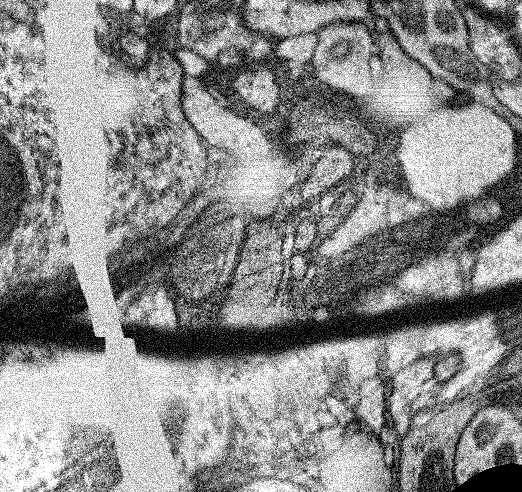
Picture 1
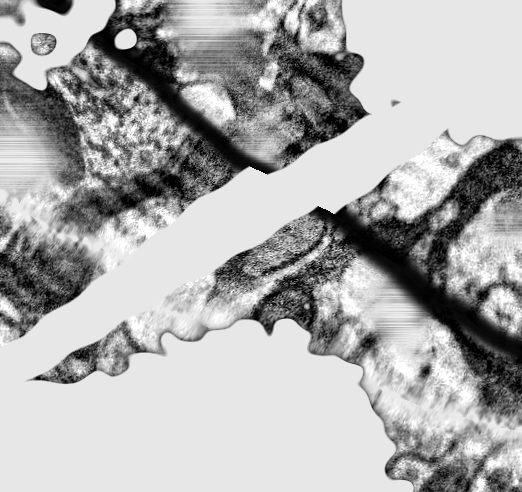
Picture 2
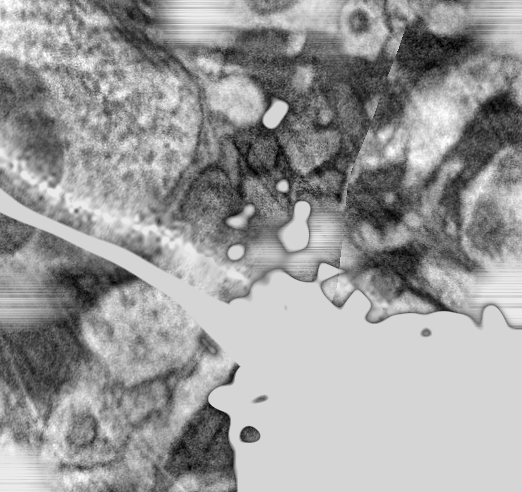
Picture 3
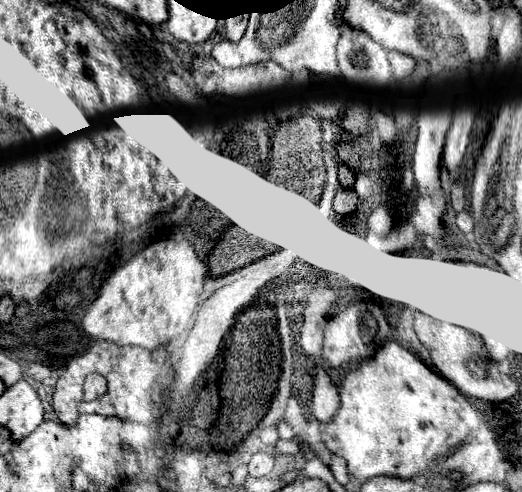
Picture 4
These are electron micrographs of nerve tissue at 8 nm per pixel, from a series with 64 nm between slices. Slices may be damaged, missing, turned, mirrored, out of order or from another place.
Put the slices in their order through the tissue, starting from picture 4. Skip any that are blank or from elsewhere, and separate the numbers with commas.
4, 3, 2, 1

